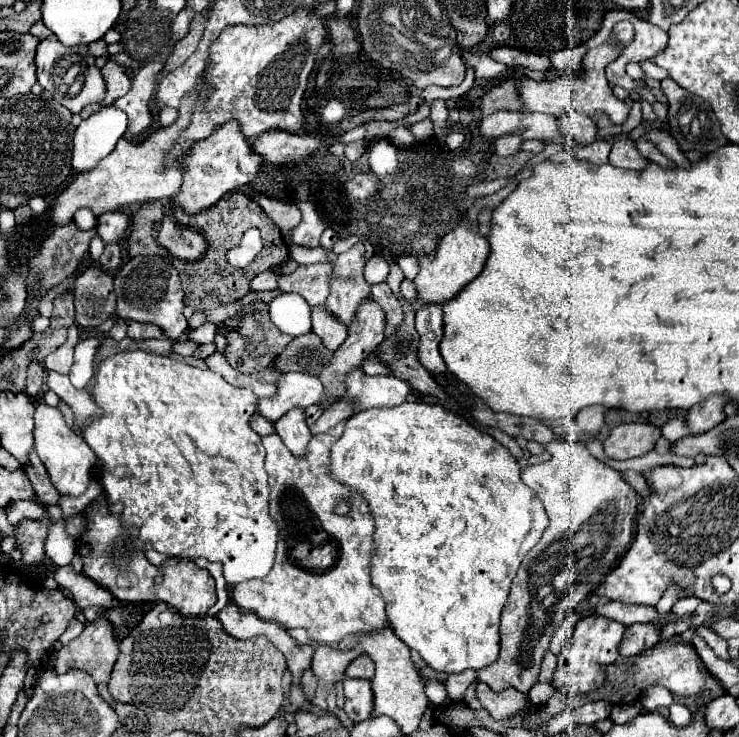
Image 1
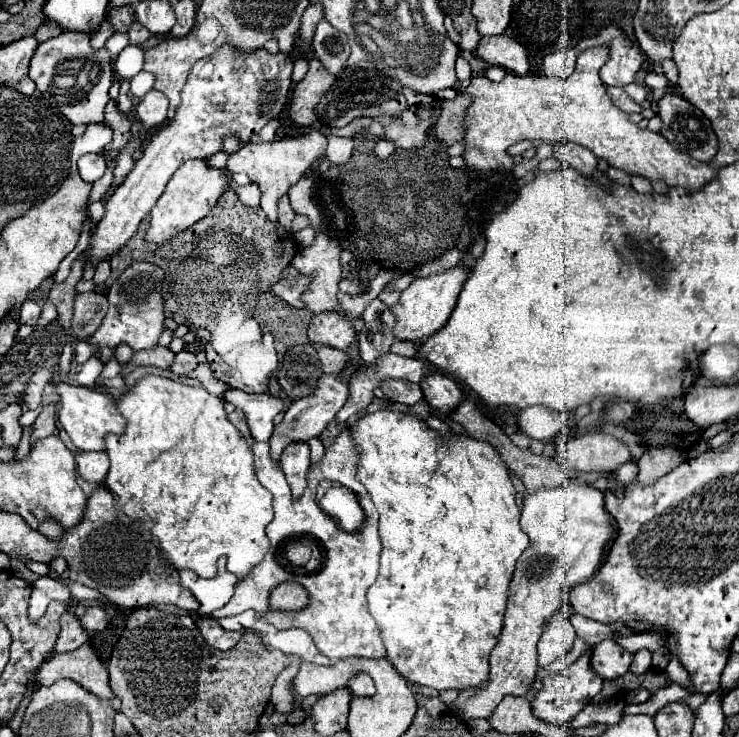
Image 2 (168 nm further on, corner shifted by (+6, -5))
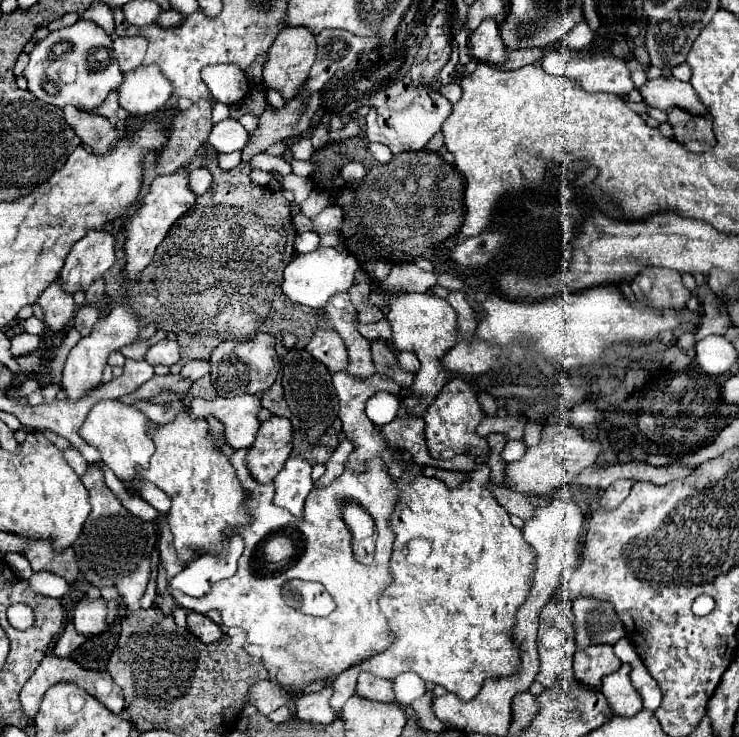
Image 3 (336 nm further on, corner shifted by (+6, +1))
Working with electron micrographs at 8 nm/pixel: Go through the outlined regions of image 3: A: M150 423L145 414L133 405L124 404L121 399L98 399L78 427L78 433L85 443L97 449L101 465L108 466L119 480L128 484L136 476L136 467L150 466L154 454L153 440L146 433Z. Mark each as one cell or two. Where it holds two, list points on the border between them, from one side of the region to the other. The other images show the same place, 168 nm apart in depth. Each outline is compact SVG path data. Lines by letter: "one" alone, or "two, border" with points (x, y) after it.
A: one

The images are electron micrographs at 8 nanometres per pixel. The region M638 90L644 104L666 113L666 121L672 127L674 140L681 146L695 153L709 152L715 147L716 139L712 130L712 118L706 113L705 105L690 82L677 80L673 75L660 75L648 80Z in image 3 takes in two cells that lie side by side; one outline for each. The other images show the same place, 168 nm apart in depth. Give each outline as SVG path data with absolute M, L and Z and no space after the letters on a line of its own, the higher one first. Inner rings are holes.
M660 75L648 80L638 88L644 104L665 113L670 107L684 107L696 114L706 114L705 105L693 89L690 82L677 80L673 75Z
M670 107L666 113L666 121L672 127L674 140L688 151L704 153L715 147L712 118L708 113L696 114L684 107Z

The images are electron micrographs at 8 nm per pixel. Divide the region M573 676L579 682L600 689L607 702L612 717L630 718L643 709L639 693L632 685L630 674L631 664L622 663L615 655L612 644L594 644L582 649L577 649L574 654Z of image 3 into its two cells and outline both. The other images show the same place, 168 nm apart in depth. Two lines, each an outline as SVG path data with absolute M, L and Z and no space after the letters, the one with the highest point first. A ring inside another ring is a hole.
M594 644L577 649L574 654L573 676L579 682L600 689L601 680L622 666L612 644Z
M622 663L617 672L601 680L600 692L605 697L612 717L630 718L643 709L639 693L630 679L631 670L631 664Z

